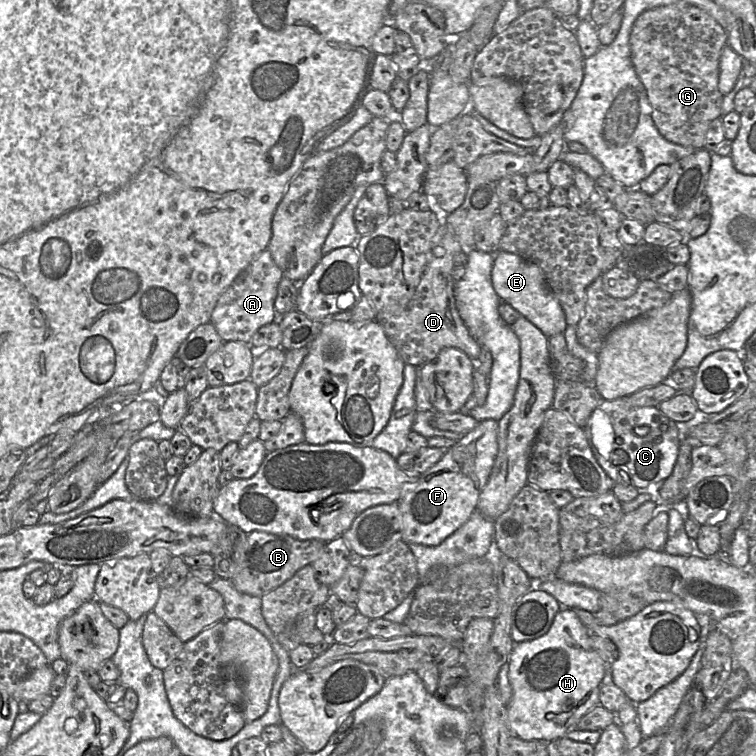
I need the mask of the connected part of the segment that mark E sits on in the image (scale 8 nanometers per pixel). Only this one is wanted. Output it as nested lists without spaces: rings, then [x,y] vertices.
[[[497,251],[494,254],[491,280],[493,289],[499,298],[511,305],[548,338],[563,333],[567,328],[564,310],[548,286],[543,271],[536,264],[516,254]]]

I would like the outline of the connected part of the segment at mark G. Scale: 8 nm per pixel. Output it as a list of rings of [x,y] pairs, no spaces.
[[[674,4],[646,10],[634,22],[630,34],[631,60],[646,89],[654,124],[667,141],[703,149],[710,124],[722,117],[724,96],[719,91],[718,79],[719,59],[725,45],[726,30],[706,11],[693,5]]]

